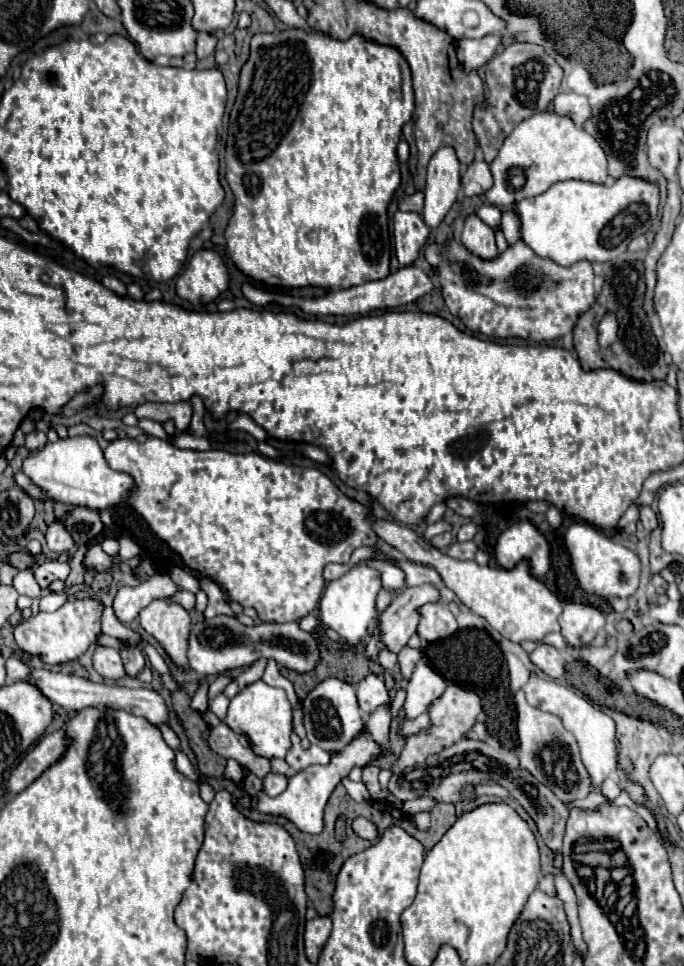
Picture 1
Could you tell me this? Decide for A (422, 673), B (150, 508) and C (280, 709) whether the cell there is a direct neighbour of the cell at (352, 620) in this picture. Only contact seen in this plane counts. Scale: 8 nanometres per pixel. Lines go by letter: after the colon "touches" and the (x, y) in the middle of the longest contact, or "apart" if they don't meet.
A: apart
B: touches (320, 596)
C: apart

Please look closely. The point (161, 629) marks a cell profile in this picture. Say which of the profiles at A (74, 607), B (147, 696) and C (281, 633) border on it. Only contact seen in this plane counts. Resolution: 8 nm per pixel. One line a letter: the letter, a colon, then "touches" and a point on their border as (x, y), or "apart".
A: apart
B: apart
C: touches (187, 645)

